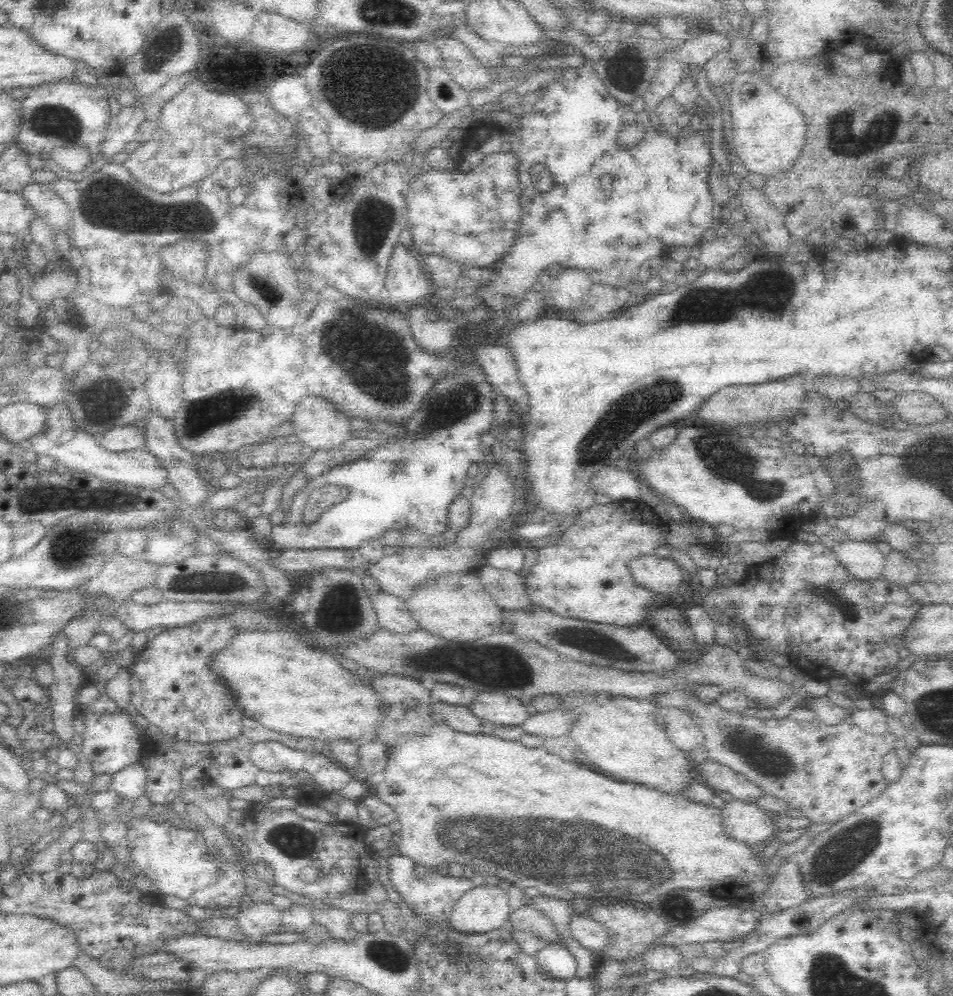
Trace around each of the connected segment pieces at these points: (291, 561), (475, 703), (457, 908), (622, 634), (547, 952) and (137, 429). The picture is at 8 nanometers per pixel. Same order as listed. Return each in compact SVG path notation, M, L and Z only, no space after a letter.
M354 548L285 549L279 551L279 556L273 559L273 563L287 574L334 567L352 569L365 575L374 564Z
M478 692L467 707L481 723L496 726L521 726L528 718L527 705L503 692Z
M477 880L454 905L445 923L463 936L490 934L508 925L511 916L504 884Z
M528 602L526 608L518 610L502 609L500 612L502 629L512 631L518 638L536 642L557 654L590 665L609 667L626 672L668 671L681 661L670 648L660 640L658 633L646 624L632 627L601 625L558 616L552 610Z
M546 945L536 954L536 965L546 975L556 980L570 980L577 973L577 960L564 945Z
M139 424L113 426L102 433L98 441L106 450L116 453L145 446L144 431Z

